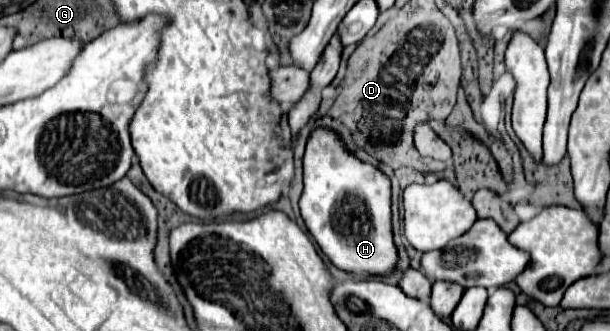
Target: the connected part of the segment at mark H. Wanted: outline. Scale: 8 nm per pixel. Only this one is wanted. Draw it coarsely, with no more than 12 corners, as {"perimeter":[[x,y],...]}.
{"perimeter":[[315,129],[301,217],[355,275],[397,263],[391,183]]}

